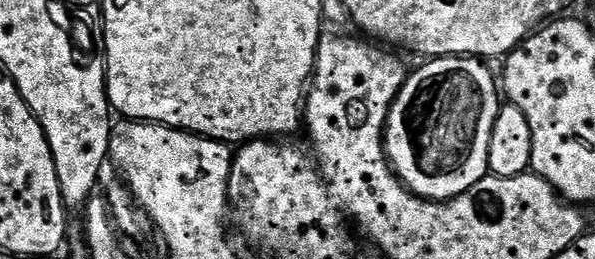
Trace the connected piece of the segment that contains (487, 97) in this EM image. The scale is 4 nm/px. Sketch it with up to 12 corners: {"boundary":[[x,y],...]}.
{"boundary":[[477,57],[408,76],[387,116],[387,160],[428,201],[489,170],[501,108]]}

